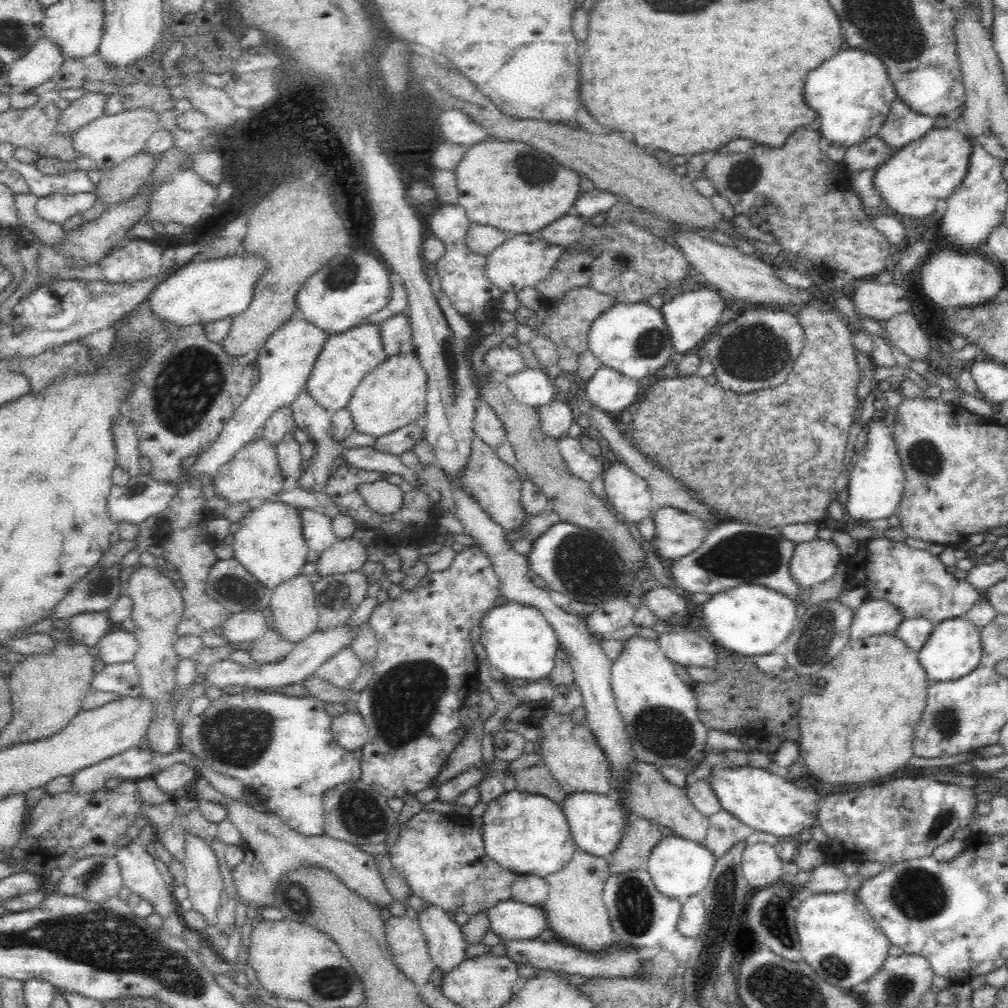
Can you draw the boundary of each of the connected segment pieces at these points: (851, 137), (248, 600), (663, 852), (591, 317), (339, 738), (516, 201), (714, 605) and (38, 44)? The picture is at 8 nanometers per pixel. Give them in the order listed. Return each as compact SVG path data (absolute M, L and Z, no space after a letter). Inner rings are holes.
M844 47L836 56L826 60L820 68L812 70L806 78L804 86L804 100L806 104L818 112L818 118L822 120L819 132L821 137L828 141L830 146L850 148L861 140L874 138L880 134L890 114L892 102L897 98L894 83L889 79L884 63L872 54L872 52Z
M234 557L217 559L205 584L207 596L232 614L244 610L267 612L271 606L273 590L259 584Z
M671 834L665 838L662 837L662 840L652 849L645 868L652 877L652 884L661 895L683 901L700 894L701 890L706 888L716 861L703 844Z
M589 284L572 288L556 299L543 299L537 314L538 333L547 336L556 345L559 354L559 366L564 374L574 377L576 362L581 352L588 350L587 336L591 324L608 310L614 302L613 296L594 290Z
M347 711L342 716L334 717L331 731L336 743L348 753L361 750L368 740L368 729L358 712Z
M488 138L469 148L453 172L457 181L458 204L464 207L472 224L492 226L510 235L538 234L542 227L565 215L580 195L578 184L582 177L534 146L495 138Z
M740 584L735 588L728 588L714 594L708 602L702 604L702 613L704 617L698 623L703 625L711 639L728 651L746 657L771 654L777 646L785 643L789 638L799 617L794 600L760 584Z
M40 37L22 58L12 63L7 84L32 90L56 76L64 61L60 49L50 39Z

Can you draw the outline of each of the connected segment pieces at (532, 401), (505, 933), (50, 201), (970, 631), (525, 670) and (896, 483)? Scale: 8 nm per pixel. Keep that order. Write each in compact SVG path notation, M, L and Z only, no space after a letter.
M540 367L507 376L506 384L519 402L536 408L551 403L556 394L554 380Z
M512 898L497 902L487 910L491 930L500 937L501 942L511 940L532 940L547 928L547 918L541 906L521 903Z
M79 192L71 195L56 193L40 197L36 208L38 216L44 220L62 224L74 214L88 210L95 200L96 195L93 192Z
M964 618L944 620L934 626L918 656L929 685L944 682L944 680L958 680L978 666L983 652L979 630L980 628L968 623Z
M508 601L486 612L479 624L482 629L480 644L488 653L490 665L502 676L540 681L553 672L559 643L554 629L546 618L532 606Z
M883 420L870 421L865 427L867 441L865 447L854 454L850 480L847 482L848 499L842 506L846 510L846 516L850 516L852 520L858 518L861 524L896 516L895 512L905 489L905 474L891 429Z

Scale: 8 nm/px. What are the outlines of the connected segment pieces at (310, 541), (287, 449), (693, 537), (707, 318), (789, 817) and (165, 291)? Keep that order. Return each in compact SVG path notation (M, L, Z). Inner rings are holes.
M309 508L296 509L298 509L298 515L300 515L302 536L308 547L306 560L307 562L316 563L320 555L338 539L332 531L332 519Z
M288 433L285 439L275 447L276 457L278 457L278 469L282 471L282 477L284 477L284 488L296 486L298 478L304 472L301 466L303 459L300 454L300 445L292 437L292 433Z
M674 506L656 508L651 522L655 524L655 535L651 540L655 554L672 561L694 552L711 527L708 522Z
M708 286L708 288L684 292L659 307L672 339L672 351L687 354L702 342L704 336L718 324L722 310L726 308L722 296L725 295L720 290Z
M721 764L711 768L706 781L716 793L720 808L756 831L779 837L797 838L800 830L816 827L820 795L812 787L798 788L773 768L756 768L749 764L744 766Z
M248 253L234 254L225 258L196 261L180 266L173 274L156 284L146 302L148 309L166 323L176 327L192 326L196 323L211 323L244 312L254 292L256 280L264 272L264 258Z

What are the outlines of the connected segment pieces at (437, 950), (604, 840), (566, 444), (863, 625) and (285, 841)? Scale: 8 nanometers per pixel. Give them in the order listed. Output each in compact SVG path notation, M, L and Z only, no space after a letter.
M424 903L416 910L416 920L426 937L432 962L442 970L450 972L466 960L466 941L460 925L435 904Z
M574 792L566 796L560 805L568 821L575 845L583 852L596 857L605 857L612 855L617 850L627 828L622 806L612 794Z
M564 436L556 441L566 467L574 476L586 481L588 485L602 476L607 467L606 458L602 460L602 457L588 454L576 438Z
M865 600L850 623L849 644L870 636L893 635L903 615L886 600Z
M198 776L190 786L194 798L206 802L220 803L226 809L226 818L240 831L240 846L245 851L244 859L231 870L238 901L246 906L275 906L275 888L279 880L298 867L320 867L334 873L346 887L363 896L379 908L386 921L390 912L386 907L393 904L393 896L386 888L374 856L359 850L356 845L338 840L326 834L304 836L292 830L276 813L254 810L249 804L240 803L218 792L204 777Z

